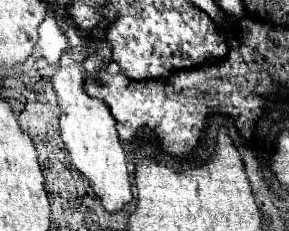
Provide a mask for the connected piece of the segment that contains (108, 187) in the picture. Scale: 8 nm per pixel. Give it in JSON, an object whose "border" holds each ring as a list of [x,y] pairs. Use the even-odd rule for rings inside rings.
{"border":[[[101,21],[91,33],[77,33],[77,45],[69,45],[59,61],[57,73],[51,77],[53,89],[59,99],[61,107],[61,139],[65,141],[69,155],[73,153],[71,163],[91,181],[93,193],[101,199],[103,207],[113,213],[123,209],[131,199],[131,183],[129,183],[129,171],[127,171],[127,159],[123,145],[119,141],[119,133],[115,129],[115,117],[111,117],[111,109],[103,105],[103,101],[93,99],[87,95],[87,71],[85,61],[93,59],[99,51],[99,45],[105,43],[105,29],[107,21]],[[73,145],[73,151],[71,151]]]}

